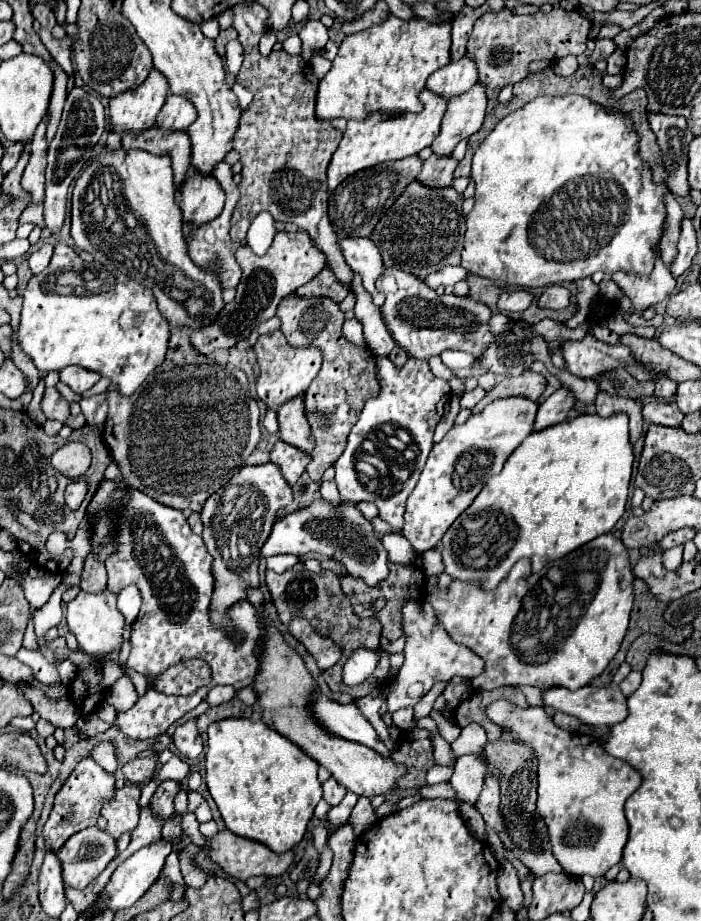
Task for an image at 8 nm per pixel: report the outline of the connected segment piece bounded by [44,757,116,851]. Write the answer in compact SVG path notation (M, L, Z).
M84 757L74 767L72 775L66 779L62 789L56 793L52 813L44 825L44 839L46 845L52 851L58 851L68 837L72 837L76 831L82 831L86 827L96 825L100 817L100 809L104 803L108 803L116 793L116 777L108 771L104 771L92 757Z

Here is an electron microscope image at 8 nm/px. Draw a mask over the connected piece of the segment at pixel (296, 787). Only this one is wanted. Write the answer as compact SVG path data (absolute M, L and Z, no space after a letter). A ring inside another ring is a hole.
M224 719L208 727L206 785L226 827L240 837L250 837L258 843L264 843L276 853L284 853L302 841L314 807L322 799L322 787L316 773L318 763L310 759L300 747L296 747L288 737L270 729L264 721Z

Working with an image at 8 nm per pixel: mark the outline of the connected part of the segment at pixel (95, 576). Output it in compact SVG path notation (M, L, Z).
M92 551L88 553L84 563L80 589L86 593L102 593L106 589L106 567L102 563L96 563L96 559L92 559Z

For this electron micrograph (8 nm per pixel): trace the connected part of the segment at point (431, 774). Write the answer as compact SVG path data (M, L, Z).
M434 765L426 775L426 780L429 785L441 783L442 780L449 780L453 774L453 770L440 765Z

